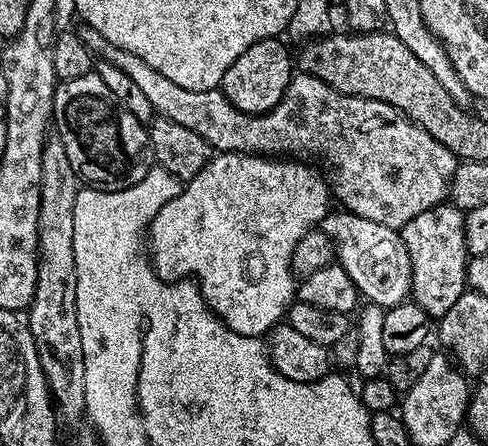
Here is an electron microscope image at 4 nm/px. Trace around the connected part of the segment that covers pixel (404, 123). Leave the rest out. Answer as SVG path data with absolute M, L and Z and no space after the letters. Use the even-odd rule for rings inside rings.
M87 25L80 27L79 33L87 48L100 61L115 64L131 79L151 100L154 115L167 120L175 120L175 124L183 124L183 128L191 128L198 136L203 136L214 151L226 154L260 154L262 156L305 156L301 154L318 154L329 161L333 169L331 177L331 194L337 198L342 207L355 216L363 216L363 220L375 220L375 224L387 224L387 228L400 231L402 226L419 216L420 212L440 205L448 195L449 182L454 176L458 159L453 153L439 144L433 136L415 125L410 118L399 113L391 104L383 104L370 98L356 98L340 94L335 88L323 84L310 74L294 73L287 84L287 92L283 92L283 100L275 104L266 114L244 114L220 89L207 92L191 92L191 88L183 88L167 76L155 72L151 64L139 60L135 52L127 52L111 40L99 36L95 28Z

